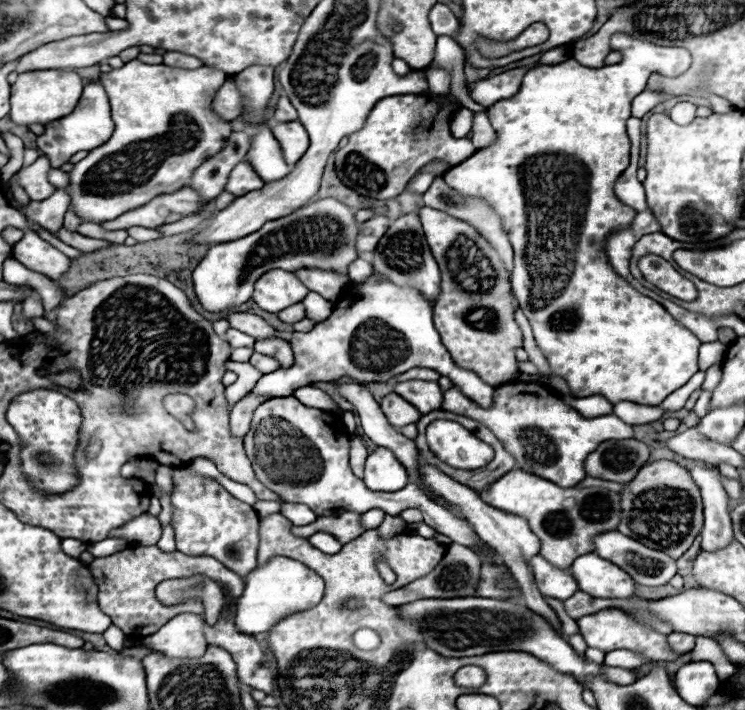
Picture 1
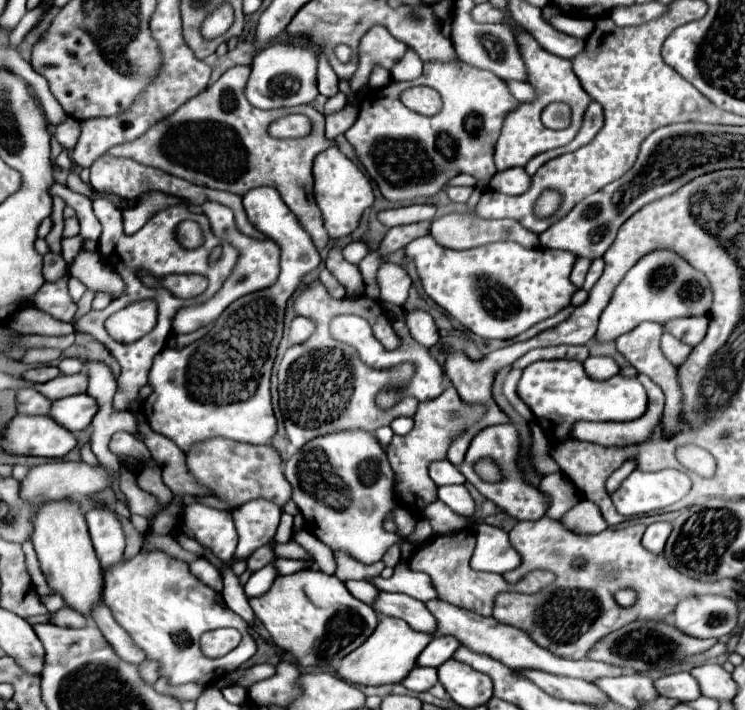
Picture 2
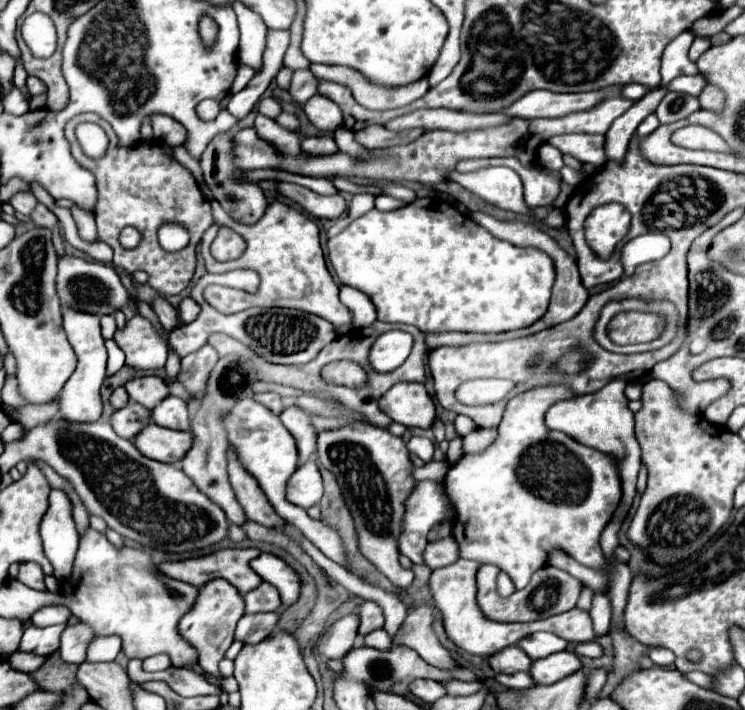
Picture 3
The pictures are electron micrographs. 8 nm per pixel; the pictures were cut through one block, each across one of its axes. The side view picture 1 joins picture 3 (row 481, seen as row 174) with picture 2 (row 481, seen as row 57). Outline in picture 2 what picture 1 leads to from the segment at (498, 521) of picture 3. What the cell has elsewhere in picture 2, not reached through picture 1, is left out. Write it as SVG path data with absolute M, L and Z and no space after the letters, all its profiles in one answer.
M634 470L616 490L611 499L616 510L624 516L646 516L652 514L656 510L662 510L666 506L676 504L680 498L684 498L690 490L690 478L684 472L678 470L662 470L662 472L654 472L654 474L646 474L640 470Z

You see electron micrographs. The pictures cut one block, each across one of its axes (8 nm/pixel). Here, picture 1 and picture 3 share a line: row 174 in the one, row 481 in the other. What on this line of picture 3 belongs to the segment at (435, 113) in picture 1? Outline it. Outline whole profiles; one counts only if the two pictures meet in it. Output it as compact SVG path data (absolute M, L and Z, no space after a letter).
M350 422L340 428L318 432L318 460L328 468L342 488L346 504L354 516L362 554L386 574L386 578L398 588L408 590L414 580L412 570L404 570L398 562L398 536L402 532L404 500L414 488L412 462L408 458L406 442L400 436L392 436L384 428Z

